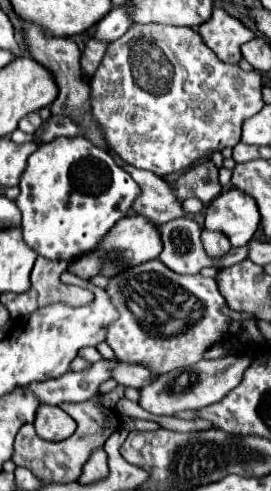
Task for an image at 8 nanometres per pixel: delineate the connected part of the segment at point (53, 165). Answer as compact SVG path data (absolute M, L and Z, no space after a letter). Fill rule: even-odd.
M75 136L75 138L55 138L53 142L39 144L37 152L33 152L33 154L29 156L27 170L25 170L23 176L21 176L19 188L21 188L21 194L19 194L19 198L17 198L17 206L19 206L21 214L23 214L23 238L25 238L25 242L27 242L37 254L41 254L41 256L45 256L45 258L49 258L49 260L65 260L65 262L71 262L71 260L75 260L77 256L85 254L85 252L91 252L91 250L97 246L97 242L101 242L101 238L107 234L107 230L111 230L111 226L113 226L119 218L125 218L125 216L127 216L127 212L131 210L133 200L139 196L139 186L133 182L133 178L131 178L125 170L121 170L121 168L115 164L115 160L113 160L105 150L95 148L87 138L79 138L79 136Z

